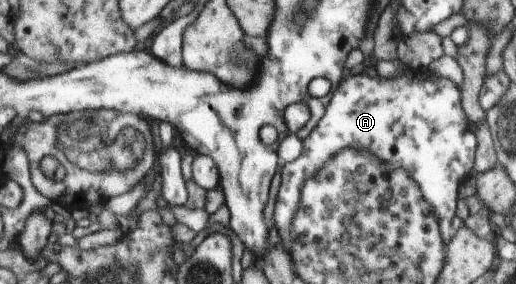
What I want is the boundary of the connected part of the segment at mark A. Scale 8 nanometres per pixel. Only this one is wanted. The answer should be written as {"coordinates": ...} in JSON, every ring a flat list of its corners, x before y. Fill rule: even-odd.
{"coordinates":[[408,66,403,73,392,78,384,78,373,71,352,71,350,76,333,89,325,116,318,121,317,128,308,137,302,137,302,154,296,160,286,163,280,172,281,184,273,222,283,240,283,247,289,252,293,241,293,218,301,204,302,185,314,173,318,173,333,154,346,147,369,150,381,161,404,167,421,186,423,197,433,206,439,218,443,239,448,243,454,236,452,218,456,214,458,188,462,180,472,172,472,166,475,166,476,137,472,130,468,130,468,117,463,106,460,106,460,90,446,77,437,76,428,69,411,69]]}

